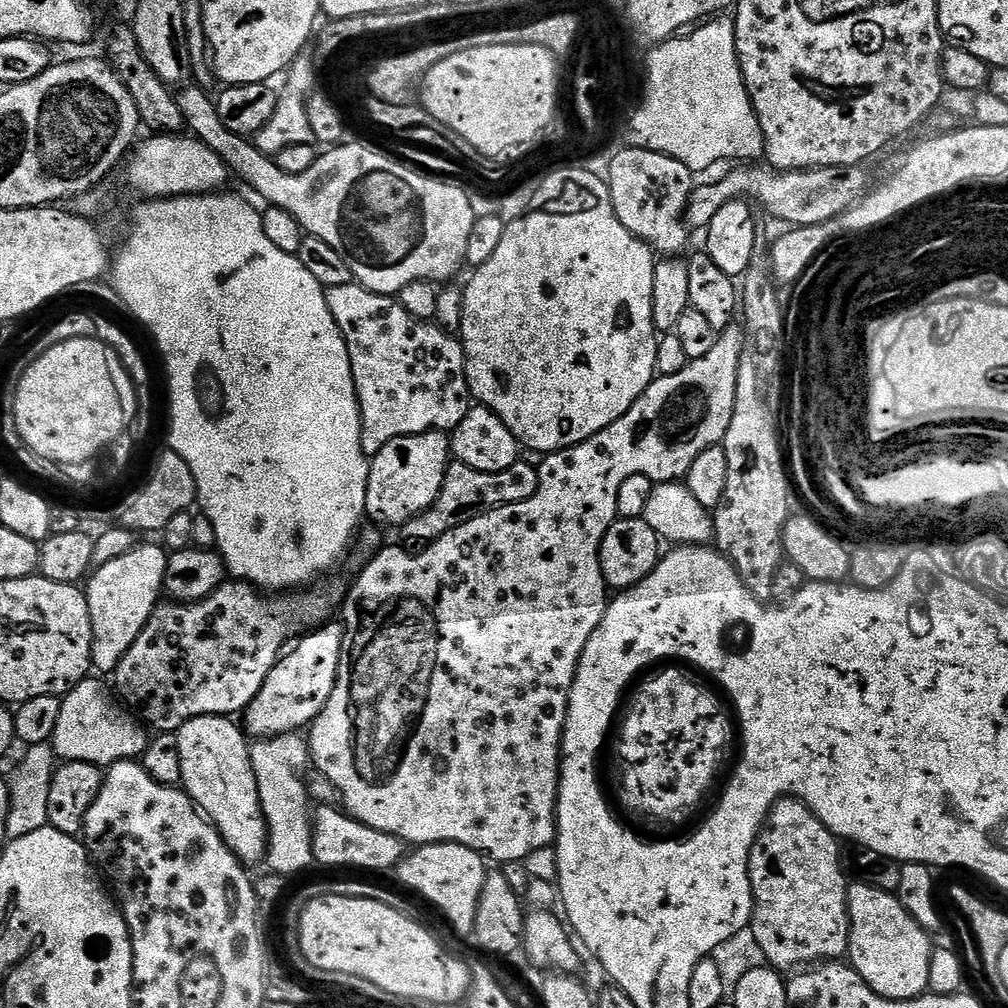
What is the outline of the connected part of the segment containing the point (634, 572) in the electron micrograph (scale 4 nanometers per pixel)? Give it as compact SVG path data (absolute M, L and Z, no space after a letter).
M660 482L653 487L650 500L641 519L622 520L617 518L600 543L600 569L604 583L612 590L632 588L646 578L660 561L662 547L656 532L664 540L673 540L676 546L704 546L713 539L712 518L688 490L684 482Z

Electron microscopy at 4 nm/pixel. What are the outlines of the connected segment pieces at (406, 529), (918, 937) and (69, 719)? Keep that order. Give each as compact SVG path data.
M453 459L442 478L442 488L435 502L425 512L400 525L398 535L405 540L405 545L427 546L484 512L534 498L537 490L538 470L520 460L516 460L514 466L509 466L507 470L498 470L498 474L486 474L486 470L474 470L474 466L466 466L462 461Z
M859 882L848 886L848 954L850 967L882 998L914 1000L928 992L933 937L902 906L899 895Z
M89 678L83 680L77 688L72 689L67 696L61 699L58 722L50 741L52 751L61 761L77 760L78 762L111 766L117 764L120 760L136 760L143 757L150 739L149 729L131 711L121 707L114 699L113 693L109 692L95 678Z

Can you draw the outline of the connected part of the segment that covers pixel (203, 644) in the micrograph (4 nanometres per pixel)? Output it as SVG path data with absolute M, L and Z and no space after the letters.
M225 582L220 585L218 590L214 590L214 594L210 594L206 598L202 598L193 604L177 604L175 602L161 602L157 604L155 610L152 611L152 617L146 622L142 634L138 634L138 638L130 646L130 650L126 650L122 662L115 670L114 679L116 679L117 688L115 688L115 691L118 693L118 696L118 691L120 691L121 697L119 696L119 699L123 701L123 703L127 705L149 729L155 730L157 733L176 732L183 724L190 722L190 718L196 718L198 716L226 716L232 718L237 714L243 713L244 709L248 707L248 704L252 702L258 694L258 690L262 690L262 682L266 682L270 670L274 670L277 660L280 659L285 649L297 638L307 636L308 633L316 631L317 628L323 628L325 624L333 619L332 611L334 611L335 608L337 611L338 608L335 590L332 588L312 587L313 586L308 586L303 590L288 590L283 594L261 594L253 585L247 582Z

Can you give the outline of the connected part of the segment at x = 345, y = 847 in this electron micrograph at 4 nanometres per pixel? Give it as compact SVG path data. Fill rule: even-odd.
M321 804L314 812L314 827L312 830L312 859L318 865L325 864L328 868L361 868L364 872L384 872L395 869L396 865L404 859L406 845L403 840L390 834L382 834L362 822L358 822L353 816L339 807L331 804Z

